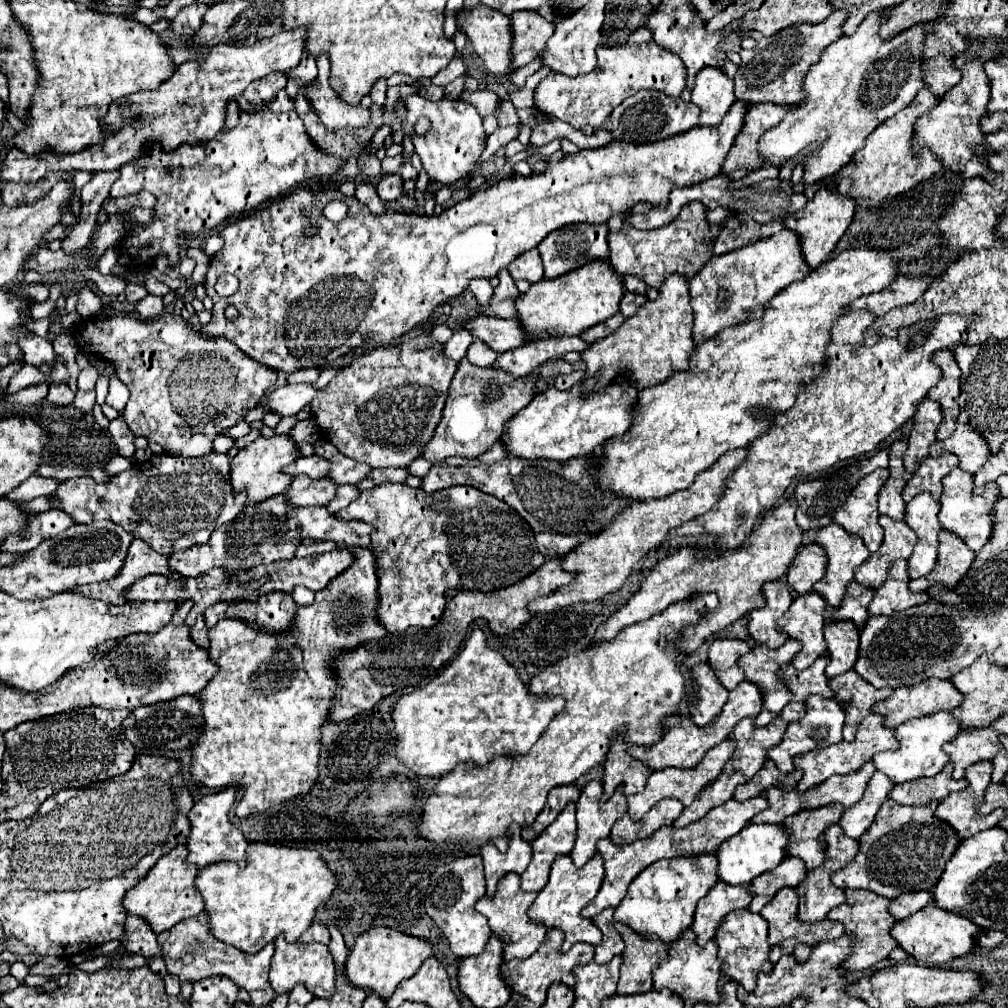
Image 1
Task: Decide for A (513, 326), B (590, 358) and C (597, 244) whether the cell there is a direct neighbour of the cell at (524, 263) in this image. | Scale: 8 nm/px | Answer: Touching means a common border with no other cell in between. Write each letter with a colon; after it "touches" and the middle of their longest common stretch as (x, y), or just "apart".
A: apart
B: apart
C: touches (542, 261)

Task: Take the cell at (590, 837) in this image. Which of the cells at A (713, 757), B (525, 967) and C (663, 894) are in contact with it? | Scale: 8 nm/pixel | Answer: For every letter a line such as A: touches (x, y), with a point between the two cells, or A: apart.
A: touches (627, 804)
B: apart
C: apart

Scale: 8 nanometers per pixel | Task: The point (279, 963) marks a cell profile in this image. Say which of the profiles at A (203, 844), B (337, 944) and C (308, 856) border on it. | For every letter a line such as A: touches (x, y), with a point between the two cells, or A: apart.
A: apart
B: touches (332, 956)
C: touches (285, 938)

